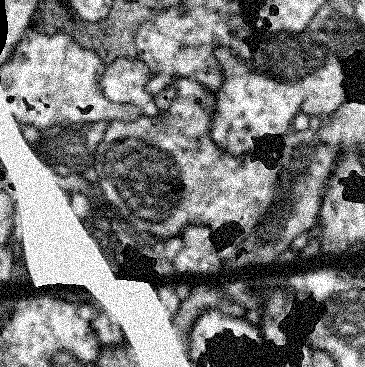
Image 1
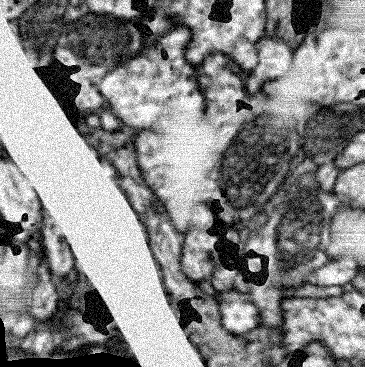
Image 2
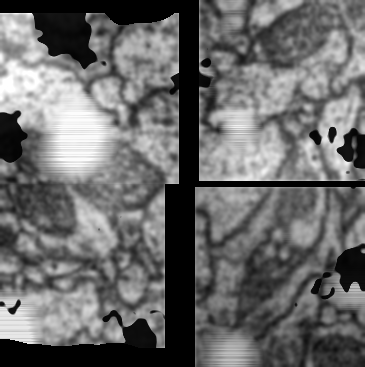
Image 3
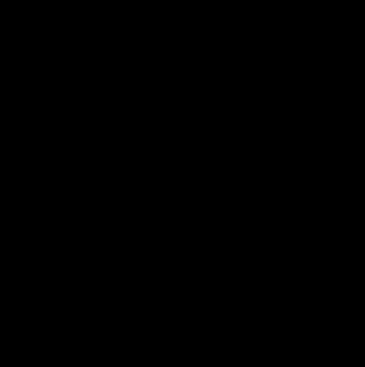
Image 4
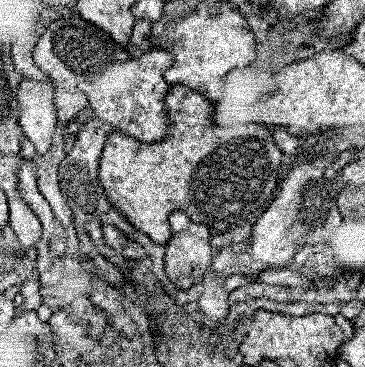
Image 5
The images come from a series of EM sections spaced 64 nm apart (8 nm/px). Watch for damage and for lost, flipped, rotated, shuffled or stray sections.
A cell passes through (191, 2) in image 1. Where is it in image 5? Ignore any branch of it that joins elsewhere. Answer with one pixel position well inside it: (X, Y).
(209, 36)

